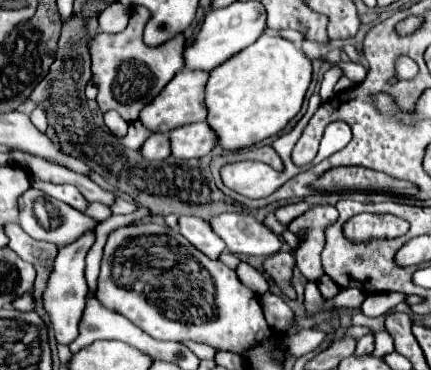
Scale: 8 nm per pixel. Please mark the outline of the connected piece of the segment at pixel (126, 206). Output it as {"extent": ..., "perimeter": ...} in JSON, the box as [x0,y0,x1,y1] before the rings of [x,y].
{"extent":[111,199,139,213],"perimeter":[[[117,199],[115,201],[115,205],[111,207],[111,211],[113,213],[133,213],[133,211],[137,211],[139,209],[139,205],[135,203],[135,201],[125,201],[125,199]]]}

